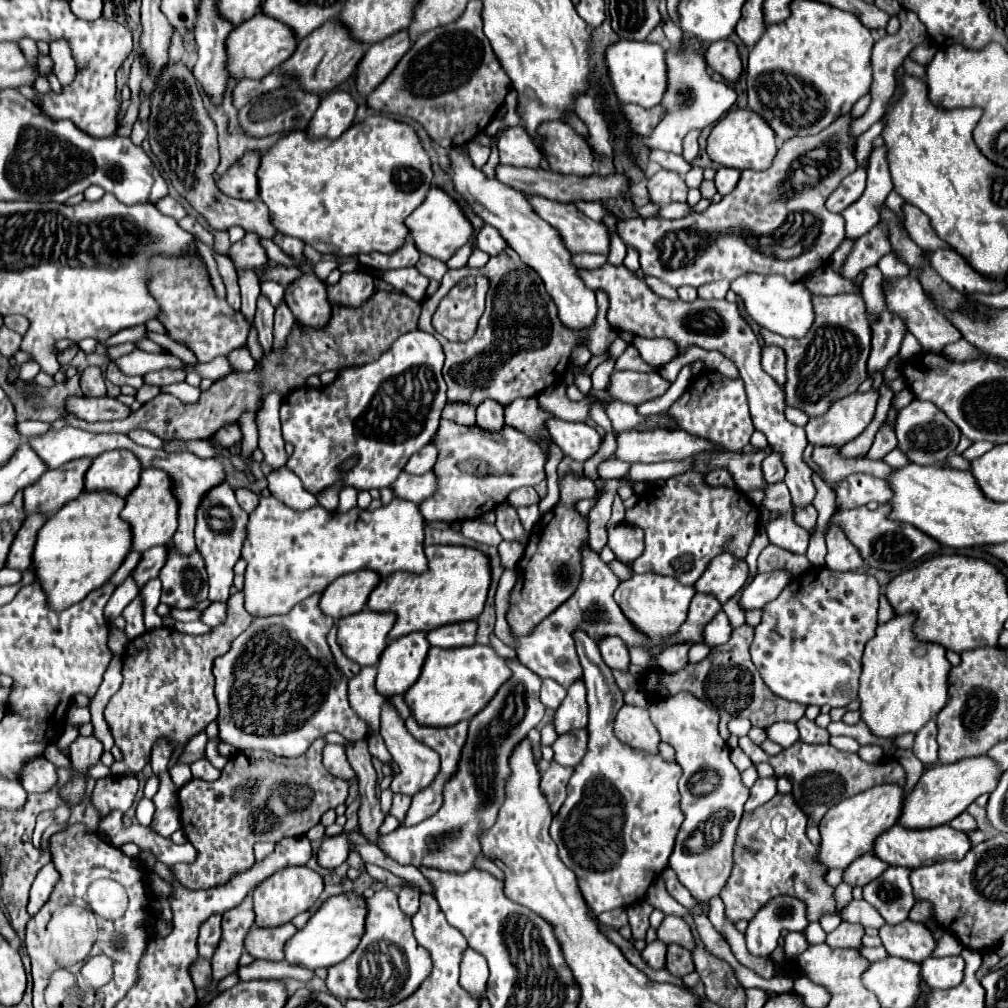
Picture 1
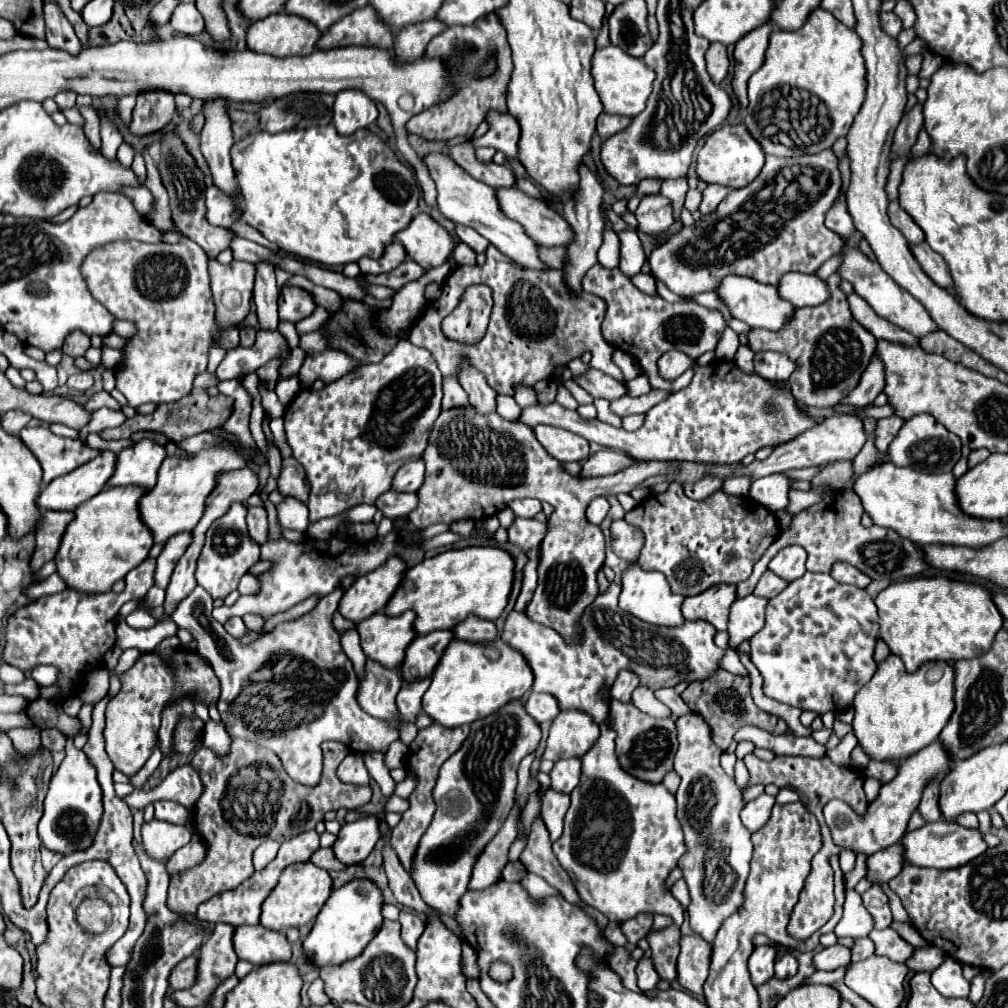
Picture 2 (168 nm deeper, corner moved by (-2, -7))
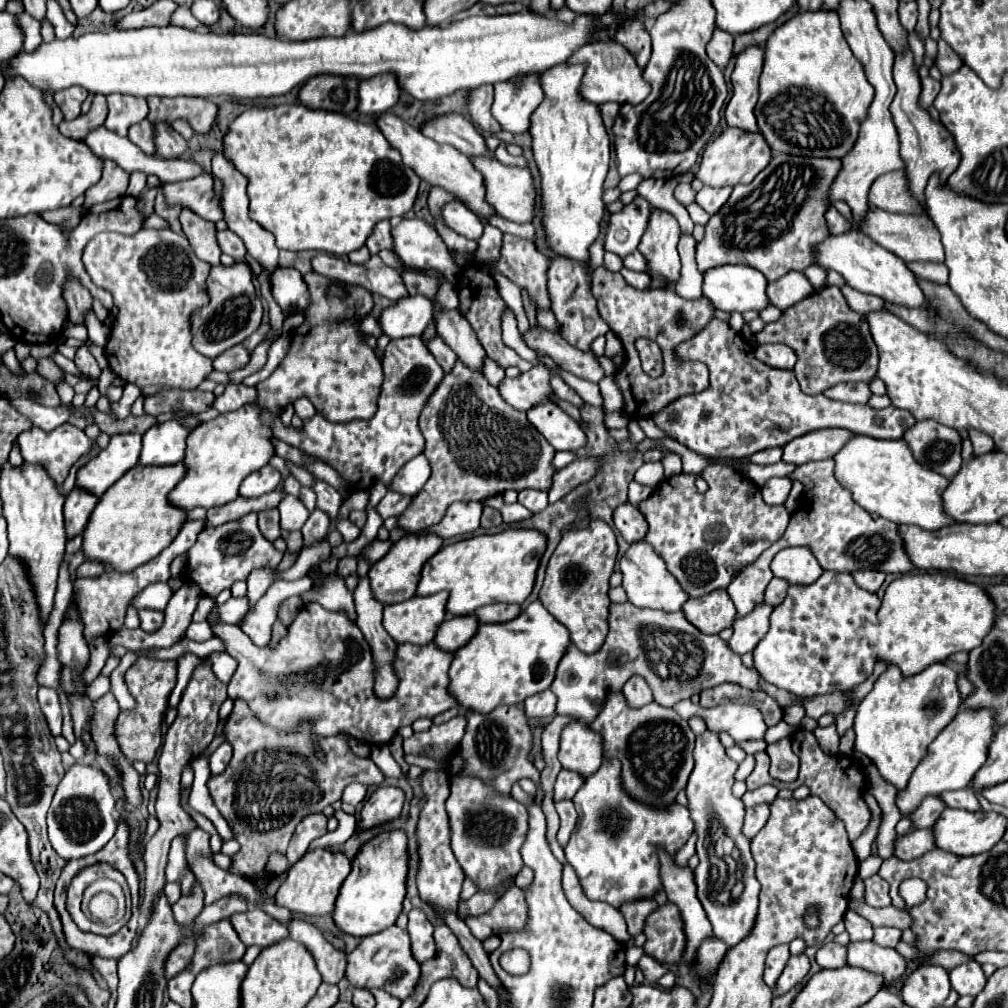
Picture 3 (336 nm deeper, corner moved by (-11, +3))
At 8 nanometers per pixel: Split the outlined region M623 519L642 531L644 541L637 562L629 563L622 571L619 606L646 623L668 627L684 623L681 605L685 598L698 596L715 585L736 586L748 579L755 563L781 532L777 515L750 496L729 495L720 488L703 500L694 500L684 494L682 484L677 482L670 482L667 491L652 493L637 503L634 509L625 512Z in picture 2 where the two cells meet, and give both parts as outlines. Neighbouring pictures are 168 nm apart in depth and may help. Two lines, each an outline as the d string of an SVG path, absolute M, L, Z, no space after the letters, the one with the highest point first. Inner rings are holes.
M670 482L667 491L652 493L647 499L637 503L634 509L625 512L623 519L638 527L644 537L637 563L646 571L664 574L671 591L685 598L698 596L715 585L741 584L750 577L755 563L781 532L777 515L750 496L729 495L720 488L703 500L694 500L684 494L682 484L677 482Z
M637 562L629 563L622 571L619 606L623 611L631 613L646 623L677 627L684 623L681 605L685 597L674 594L664 574L659 571L646 571Z

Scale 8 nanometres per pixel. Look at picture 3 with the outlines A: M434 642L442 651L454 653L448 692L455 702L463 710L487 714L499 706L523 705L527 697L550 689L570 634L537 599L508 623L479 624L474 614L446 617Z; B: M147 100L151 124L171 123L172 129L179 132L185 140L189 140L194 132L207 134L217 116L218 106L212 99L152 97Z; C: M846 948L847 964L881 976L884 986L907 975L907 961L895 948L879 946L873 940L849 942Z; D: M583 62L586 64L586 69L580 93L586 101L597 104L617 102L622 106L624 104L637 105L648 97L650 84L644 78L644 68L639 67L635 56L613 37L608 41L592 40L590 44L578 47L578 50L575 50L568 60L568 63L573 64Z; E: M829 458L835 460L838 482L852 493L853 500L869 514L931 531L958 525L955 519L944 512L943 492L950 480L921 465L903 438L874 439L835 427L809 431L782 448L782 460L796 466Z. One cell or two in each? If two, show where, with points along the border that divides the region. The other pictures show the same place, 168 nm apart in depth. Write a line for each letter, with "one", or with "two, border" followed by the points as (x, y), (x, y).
A: two, border (480, 624), (470, 639), (453, 652)
B: two, border (170, 122), (175, 118), (182, 117), (194, 131)
C: one
D: one
E: two, border (855, 433), (843, 446), (832, 458)

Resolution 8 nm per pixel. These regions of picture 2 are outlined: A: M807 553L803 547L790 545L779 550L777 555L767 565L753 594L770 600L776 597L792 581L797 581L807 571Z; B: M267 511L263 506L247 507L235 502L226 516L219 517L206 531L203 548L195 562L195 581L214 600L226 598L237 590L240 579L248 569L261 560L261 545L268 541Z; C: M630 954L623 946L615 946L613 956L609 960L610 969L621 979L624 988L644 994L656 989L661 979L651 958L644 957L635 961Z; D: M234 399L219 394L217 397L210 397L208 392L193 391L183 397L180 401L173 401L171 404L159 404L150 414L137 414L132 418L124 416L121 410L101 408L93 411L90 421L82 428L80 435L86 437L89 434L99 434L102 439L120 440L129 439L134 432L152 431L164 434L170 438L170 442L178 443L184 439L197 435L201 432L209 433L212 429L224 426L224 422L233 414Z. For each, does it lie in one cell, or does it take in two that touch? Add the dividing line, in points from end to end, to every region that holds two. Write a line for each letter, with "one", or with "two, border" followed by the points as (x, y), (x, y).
A: two, border (767, 570), (773, 572), (788, 584)
B: two, border (247, 507), (245, 516), (247, 531), (260, 546)
C: two, border (637, 961), (634, 971), (639, 991)
D: two, border (126, 417), (118, 426), (105, 428), (98, 433)

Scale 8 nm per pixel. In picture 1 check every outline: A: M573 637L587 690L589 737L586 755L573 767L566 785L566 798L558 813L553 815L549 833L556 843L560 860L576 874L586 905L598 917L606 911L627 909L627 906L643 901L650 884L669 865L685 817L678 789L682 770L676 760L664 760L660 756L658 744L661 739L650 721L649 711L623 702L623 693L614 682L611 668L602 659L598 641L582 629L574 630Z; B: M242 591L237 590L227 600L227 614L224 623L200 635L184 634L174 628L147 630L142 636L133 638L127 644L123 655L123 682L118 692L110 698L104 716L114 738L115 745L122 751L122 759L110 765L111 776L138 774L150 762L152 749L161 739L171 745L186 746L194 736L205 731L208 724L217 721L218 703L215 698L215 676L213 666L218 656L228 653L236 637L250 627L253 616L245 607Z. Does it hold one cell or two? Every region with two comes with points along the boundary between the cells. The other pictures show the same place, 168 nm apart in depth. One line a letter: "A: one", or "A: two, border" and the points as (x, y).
A: two, border (624, 702), (614, 717), (613, 731), (615, 735), (620, 740), (636, 748), (658, 753)
B: one

